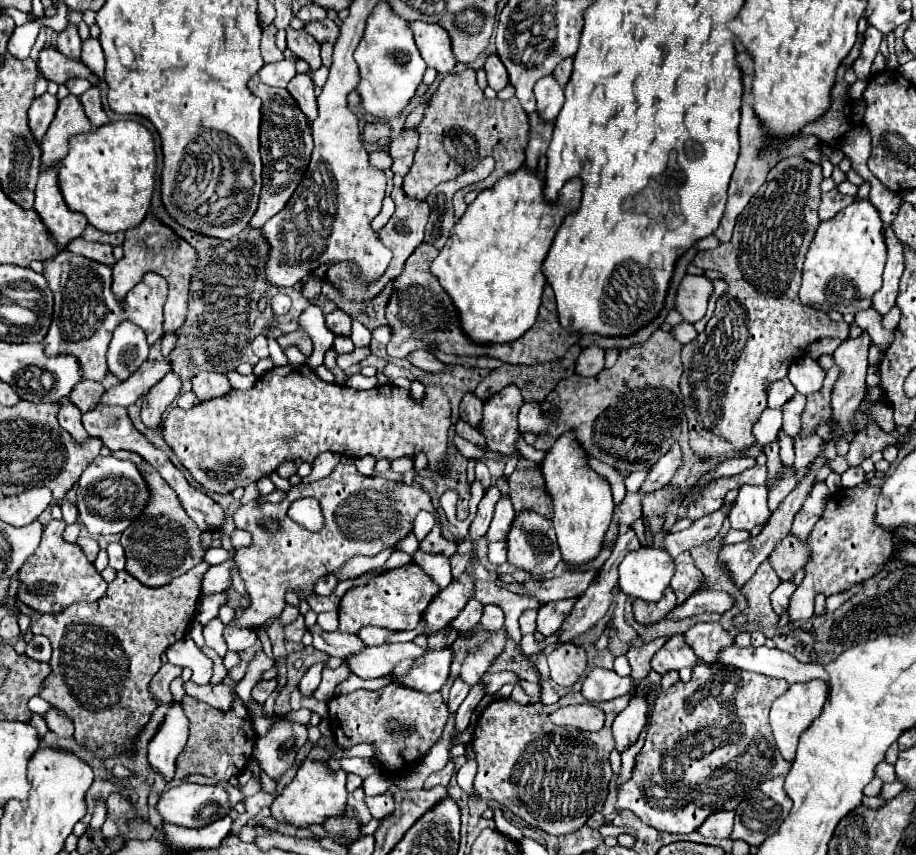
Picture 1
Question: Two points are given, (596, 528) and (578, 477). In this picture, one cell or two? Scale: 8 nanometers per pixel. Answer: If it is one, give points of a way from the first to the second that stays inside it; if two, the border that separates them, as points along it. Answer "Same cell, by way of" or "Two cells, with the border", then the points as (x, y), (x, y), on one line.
Same cell, by way of (597, 501)

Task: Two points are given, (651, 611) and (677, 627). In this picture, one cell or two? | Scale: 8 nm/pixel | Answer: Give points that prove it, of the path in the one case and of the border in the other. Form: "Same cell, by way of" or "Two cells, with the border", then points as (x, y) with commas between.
Two cells, with the border (633, 599), (634, 603), (632, 604), (632, 606), (636, 622), (639, 622), (640, 624), (644, 625), (649, 625), (660, 622), (661, 620), (665, 619)

